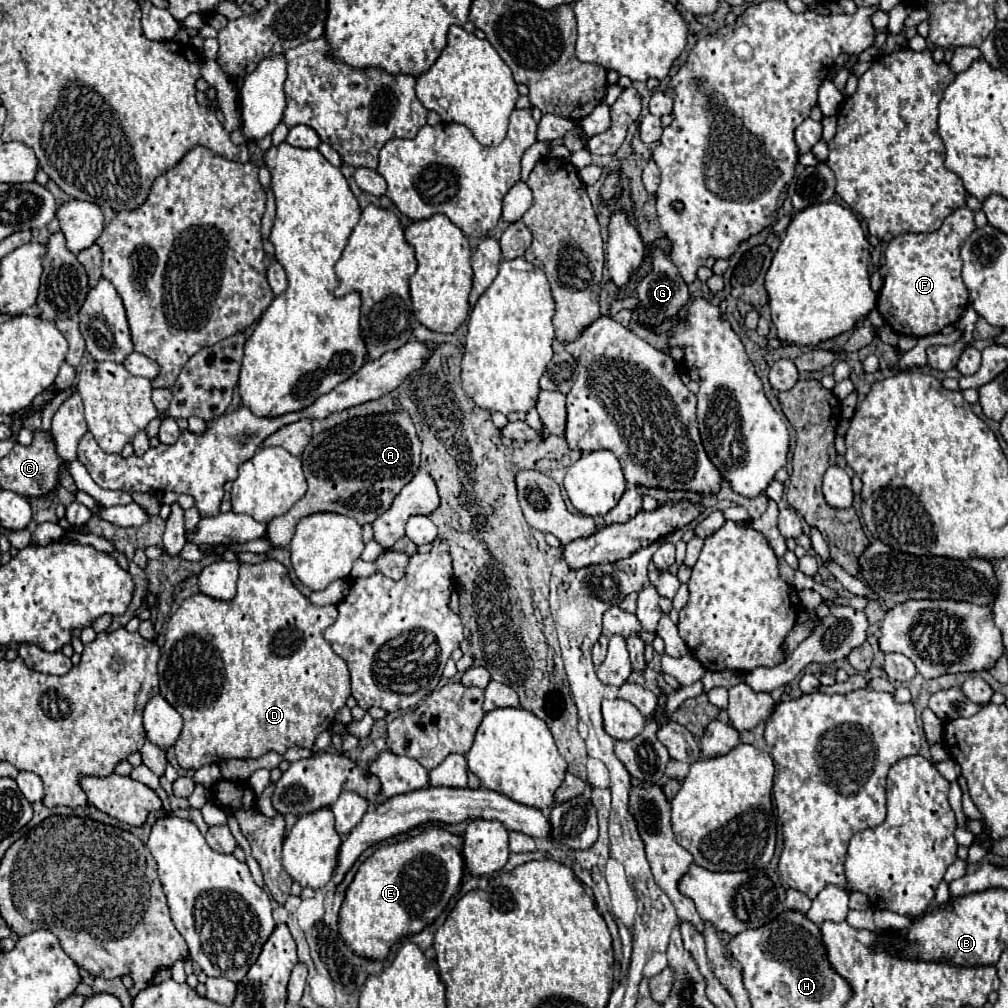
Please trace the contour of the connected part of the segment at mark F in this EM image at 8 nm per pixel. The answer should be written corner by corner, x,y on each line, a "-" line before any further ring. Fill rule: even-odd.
964,206
954,210
936,232
906,232
888,242
884,252
888,276
884,278
876,308
896,334
916,338
936,334
962,316
968,306
968,290
960,276
960,248
974,230
974,212

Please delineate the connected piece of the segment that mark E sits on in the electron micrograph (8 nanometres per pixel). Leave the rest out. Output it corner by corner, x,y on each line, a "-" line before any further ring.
432,826
408,840
376,848
376,852
360,864
354,882
346,892
346,900
340,908
340,936
346,946
358,956
384,960
394,942
408,934
422,932
428,924
432,924
444,912
450,898
458,892
464,872
462,842
464,836
450,834
440,826

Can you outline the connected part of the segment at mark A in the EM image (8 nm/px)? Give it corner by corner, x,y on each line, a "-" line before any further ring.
404,410
350,418
316,434
302,454
308,492
284,516
268,522
266,538
274,546
288,546
296,522
316,512
336,512
356,518
362,526
372,524
392,506
398,490
402,490
402,486
406,486
406,482
418,472
420,448
422,442
416,434
414,422

